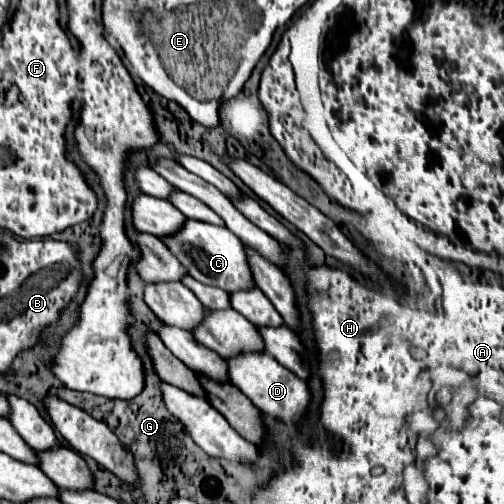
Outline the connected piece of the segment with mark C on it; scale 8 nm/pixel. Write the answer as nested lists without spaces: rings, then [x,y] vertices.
[[[186,219],[176,233],[164,235],[160,239],[172,251],[172,255],[176,255],[176,259],[184,265],[188,275],[192,275],[200,283],[222,287],[228,293],[248,289],[254,285],[252,275],[248,273],[248,263],[244,259],[242,241],[232,231],[228,231],[228,227]]]

